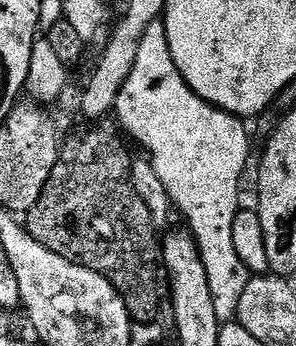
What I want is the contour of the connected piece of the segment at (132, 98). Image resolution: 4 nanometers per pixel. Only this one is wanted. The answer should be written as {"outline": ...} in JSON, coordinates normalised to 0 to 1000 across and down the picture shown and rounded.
{"outline":[[[547,55],[500,72],[486,113],[473,118],[473,147],[459,153],[446,205],[432,211],[432,228],[419,234],[385,298],[382,329],[399,332],[395,353],[409,376],[497,436],[483,439],[527,488],[527,512],[554,523],[554,546],[578,590],[595,601],[598,618],[605,610],[628,630],[625,653],[655,682],[676,720],[676,743],[689,754],[689,777],[703,783],[703,835],[716,844],[740,936],[760,939],[801,925],[811,855],[824,850],[851,801],[841,775],[811,754],[794,699],[784,697],[784,645],[811,607],[804,549],[818,540],[818,503],[828,500],[831,468],[845,460],[845,390],[818,358],[828,353],[801,332],[774,332],[740,309],[720,309],[628,243],[608,199],[595,199],[595,176],[581,176],[568,95]]]}

